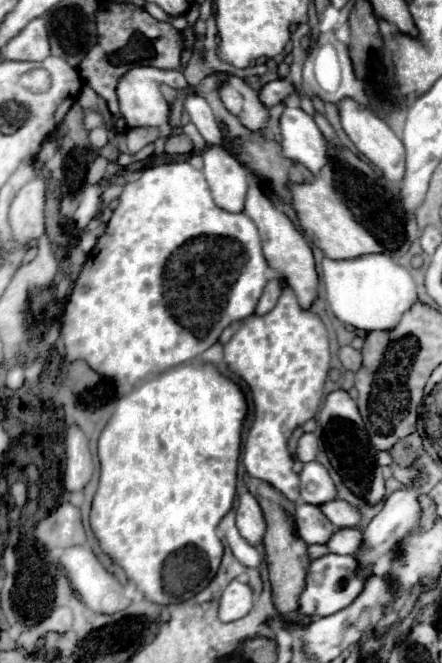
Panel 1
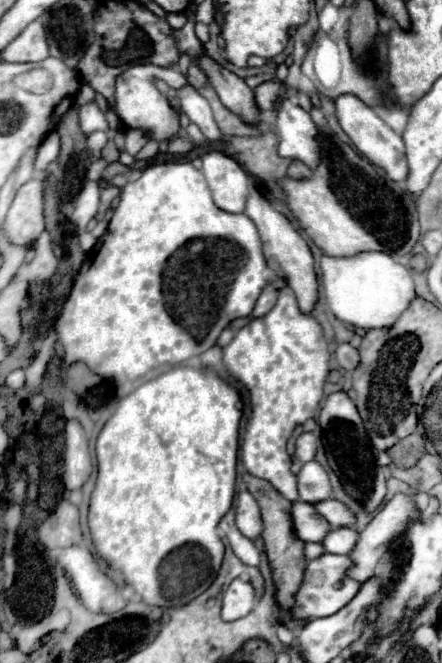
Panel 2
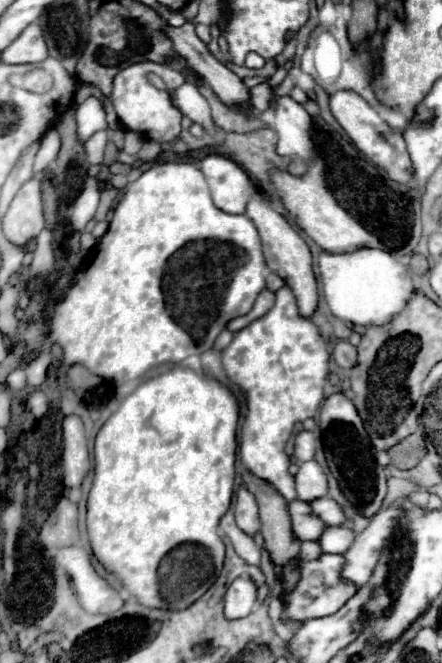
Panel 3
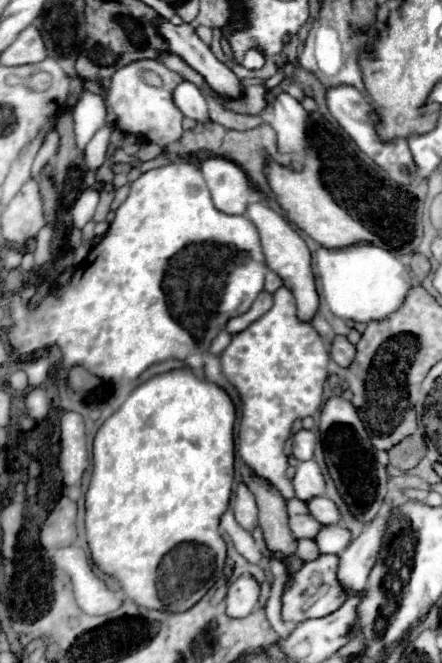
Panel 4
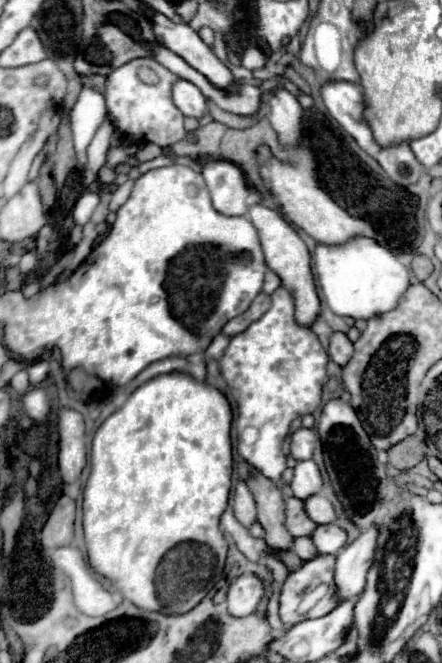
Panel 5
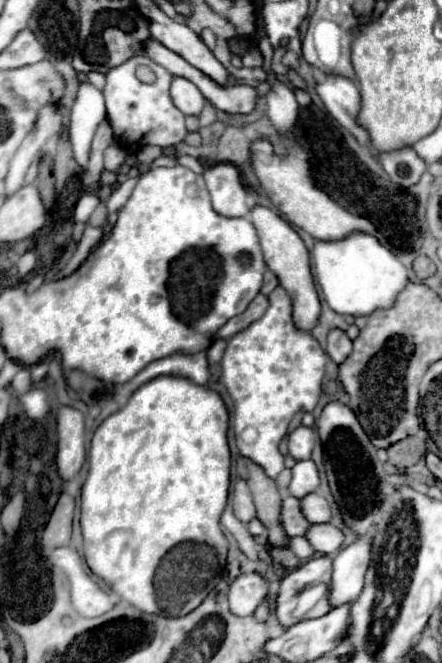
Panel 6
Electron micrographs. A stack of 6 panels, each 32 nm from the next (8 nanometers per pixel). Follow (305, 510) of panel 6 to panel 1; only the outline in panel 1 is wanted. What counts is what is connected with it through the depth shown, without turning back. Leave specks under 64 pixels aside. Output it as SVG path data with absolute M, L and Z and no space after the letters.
M330 500L318 506L322 514L334 524L334 528L352 528L360 522L360 512L344 500Z

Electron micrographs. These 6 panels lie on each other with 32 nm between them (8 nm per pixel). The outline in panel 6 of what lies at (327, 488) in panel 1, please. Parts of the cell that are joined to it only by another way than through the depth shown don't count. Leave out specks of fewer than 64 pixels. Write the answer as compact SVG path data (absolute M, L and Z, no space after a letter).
M302 460L302 462L296 462L294 468L292 468L292 480L290 480L290 494L296 496L296 498L302 498L310 492L314 492L320 484L320 478L318 478L318 470L316 470L316 464L312 460Z

